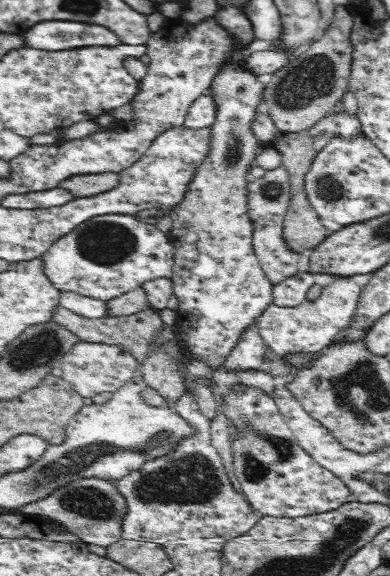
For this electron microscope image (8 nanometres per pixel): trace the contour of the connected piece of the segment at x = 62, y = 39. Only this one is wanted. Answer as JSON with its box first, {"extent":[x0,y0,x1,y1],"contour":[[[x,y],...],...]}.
{"extent":[23,22,117,51],"contour":[[[39,22],[23,34],[24,42],[33,49],[63,51],[89,46],[117,46],[116,34],[104,26],[81,22]]]}

